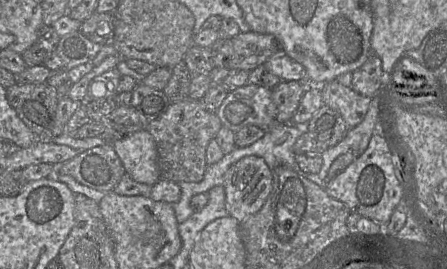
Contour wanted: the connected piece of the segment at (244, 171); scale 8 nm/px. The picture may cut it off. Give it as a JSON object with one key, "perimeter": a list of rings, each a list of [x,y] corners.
{"perimeter":[[[245,156],[228,168],[222,186],[229,216],[241,222],[264,205],[272,190],[272,171],[263,158]]]}

